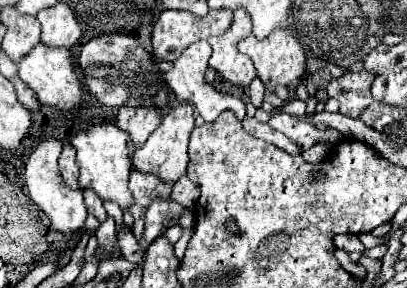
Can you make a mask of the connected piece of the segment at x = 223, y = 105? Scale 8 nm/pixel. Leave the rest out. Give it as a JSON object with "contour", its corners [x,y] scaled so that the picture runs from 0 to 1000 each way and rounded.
{"contour":[[[494,135],[494,142],[474,149],[469,163],[459,163],[459,170],[450,177],[450,191],[445,191],[440,205],[425,212],[425,233],[420,233],[415,247],[400,247],[405,288],[425,309],[425,323],[435,330],[440,351],[469,358],[469,365],[494,392],[499,413],[533,413],[538,392],[548,392],[553,378],[577,385],[577,399],[582,399],[587,413],[597,413],[597,406],[602,406],[602,358],[597,358],[587,337],[538,323],[538,316],[528,316],[514,288],[504,288],[499,260],[504,260],[504,247],[509,247],[509,233],[514,233],[514,226],[509,226],[514,191],[518,191],[518,156],[514,156],[509,135]]]}

